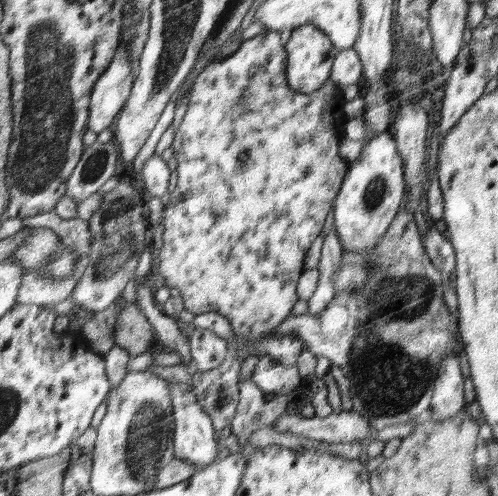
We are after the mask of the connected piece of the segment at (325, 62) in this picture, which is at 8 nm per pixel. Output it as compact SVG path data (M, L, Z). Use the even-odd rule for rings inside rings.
M314 25L298 26L285 35L283 49L287 54L285 75L288 86L305 95L314 95L330 82L331 68L339 50L332 44L331 37Z

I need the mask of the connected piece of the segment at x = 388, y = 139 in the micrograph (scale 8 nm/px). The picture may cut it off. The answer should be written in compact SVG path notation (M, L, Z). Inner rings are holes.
M391 132L378 134L366 143L358 159L349 163L347 177L337 195L333 227L343 249L360 252L378 247L398 215L403 204L402 196L404 170L396 142Z

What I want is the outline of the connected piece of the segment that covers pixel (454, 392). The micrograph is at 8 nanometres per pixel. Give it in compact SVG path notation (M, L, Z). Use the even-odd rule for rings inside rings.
M447 354L441 360L439 376L435 383L435 395L432 397L428 414L431 420L450 420L467 406L464 400L464 381L459 357Z

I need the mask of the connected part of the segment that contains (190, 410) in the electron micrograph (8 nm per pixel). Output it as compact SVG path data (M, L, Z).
M170 382L171 403L174 405L175 417L175 455L177 459L190 461L192 464L198 465L201 469L214 462L220 450L216 440L217 432L212 427L210 416L206 411L202 412L202 408L196 402L194 391L186 390L184 384L172 384Z

